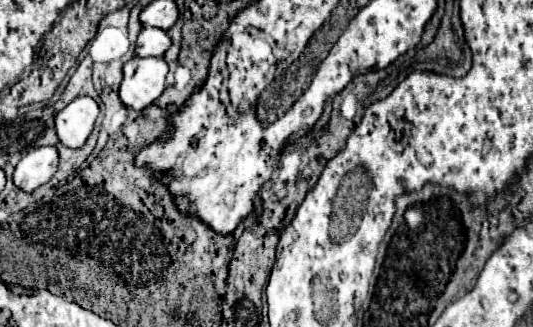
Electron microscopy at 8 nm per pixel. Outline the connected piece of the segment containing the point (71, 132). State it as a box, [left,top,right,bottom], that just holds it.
[54,97,98,149]

